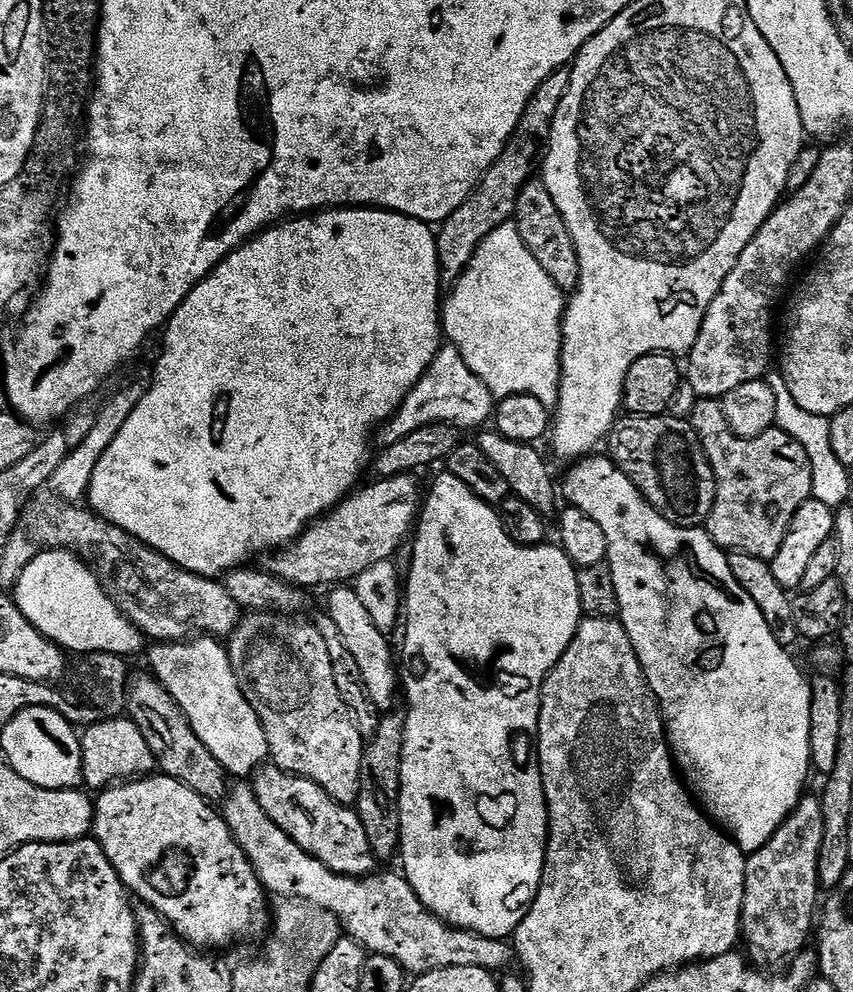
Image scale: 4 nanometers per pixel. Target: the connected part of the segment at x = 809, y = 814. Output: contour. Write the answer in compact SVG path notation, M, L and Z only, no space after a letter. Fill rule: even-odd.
M805 794L801 796L796 809L788 815L786 822L778 826L774 838L770 838L770 842L766 842L762 850L753 852L747 857L740 930L743 943L748 943L747 959L753 965L763 966L768 970L780 970L791 965L792 961L805 951L804 943L807 942L811 932L813 935L814 921L818 916L816 895L822 892L818 878L818 854L822 850L823 833L824 811L820 805L820 797L816 794L813 796Z

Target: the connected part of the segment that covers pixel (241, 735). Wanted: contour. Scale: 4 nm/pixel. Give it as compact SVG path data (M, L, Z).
M200 634L183 642L156 642L147 649L147 656L148 664L152 667L151 675L159 680L160 685L170 694L170 698L174 698L174 702L178 702L178 706L186 714L194 734L198 734L198 738L202 738L206 750L210 750L210 754L214 754L214 758L218 758L218 762L229 777L251 777L269 759L266 730L262 726L254 706L250 706L250 702L246 702L236 672L232 669L232 660L228 656L227 647L219 639Z

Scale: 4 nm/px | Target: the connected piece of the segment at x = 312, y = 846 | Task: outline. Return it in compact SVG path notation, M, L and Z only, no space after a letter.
M264 766L255 773L254 791L258 806L266 810L270 822L278 826L306 854L318 858L331 872L340 876L370 876L377 871L378 861L366 838L366 826L362 826L355 807L340 804L322 786L304 776L284 772L275 766Z

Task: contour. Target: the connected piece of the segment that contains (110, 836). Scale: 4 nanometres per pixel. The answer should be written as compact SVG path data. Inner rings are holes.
M149 774L103 789L95 797L94 807L94 838L102 846L106 858L110 858L125 888L137 901L140 899L168 921L180 939L197 950L220 950L216 948L228 948L243 936L269 931L269 897L254 866L242 846L238 846L223 815L217 809L215 812L212 809L215 807L190 790L190 786L163 774Z

